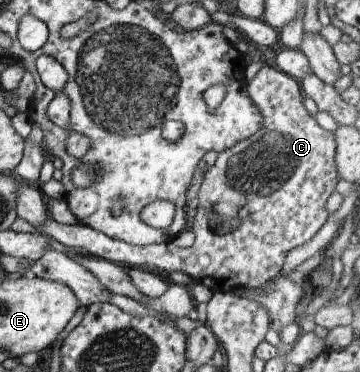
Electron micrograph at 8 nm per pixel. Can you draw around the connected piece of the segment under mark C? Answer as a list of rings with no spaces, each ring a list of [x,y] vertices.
[[[264,65],[246,85],[246,89],[254,107],[263,114],[263,127],[230,149],[218,152],[214,165],[205,173],[197,196],[200,203],[194,218],[195,240],[192,247],[178,248],[173,242],[135,246],[110,239],[90,226],[62,224],[51,217],[36,229],[85,257],[100,257],[130,268],[142,267],[147,263],[150,269],[158,273],[185,273],[196,283],[210,287],[214,294],[233,292],[241,286],[258,288],[272,280],[281,271],[286,255],[294,247],[308,243],[326,223],[330,217],[326,207],[328,197],[336,191],[342,177],[338,175],[336,167],[335,134],[322,128],[315,116],[304,108],[303,91],[297,80],[283,71],[276,71],[275,67]]]

